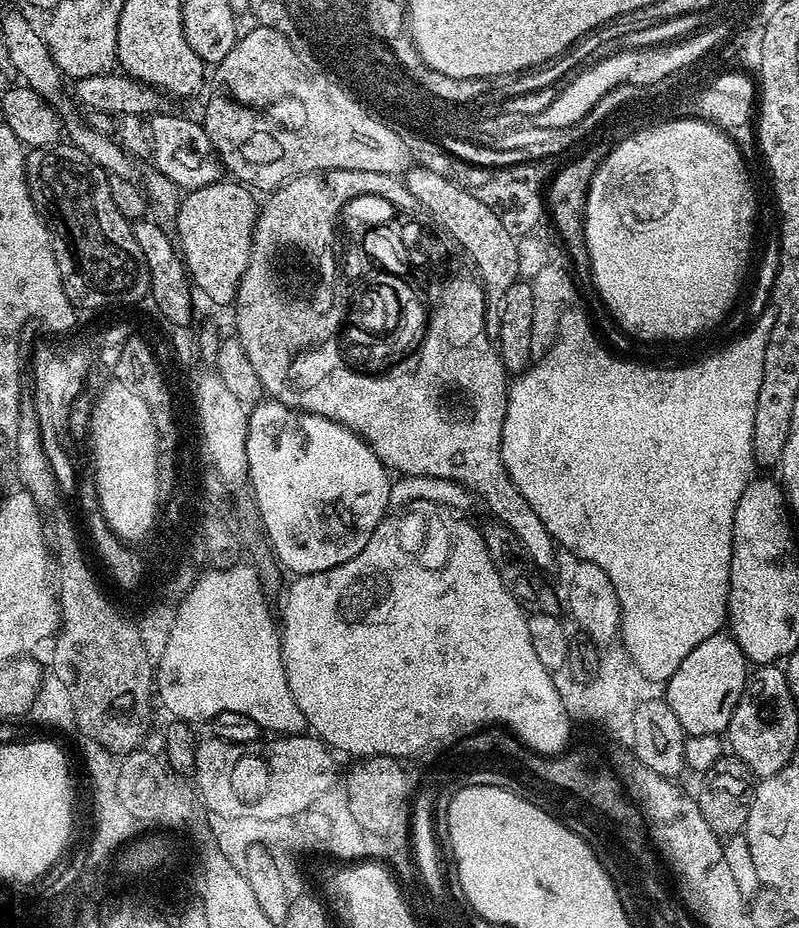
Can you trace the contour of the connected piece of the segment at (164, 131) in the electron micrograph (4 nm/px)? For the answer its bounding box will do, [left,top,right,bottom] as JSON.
[149,113,224,192]

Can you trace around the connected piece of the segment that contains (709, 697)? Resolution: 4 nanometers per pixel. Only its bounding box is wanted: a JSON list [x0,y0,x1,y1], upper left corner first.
[663,634,750,737]

